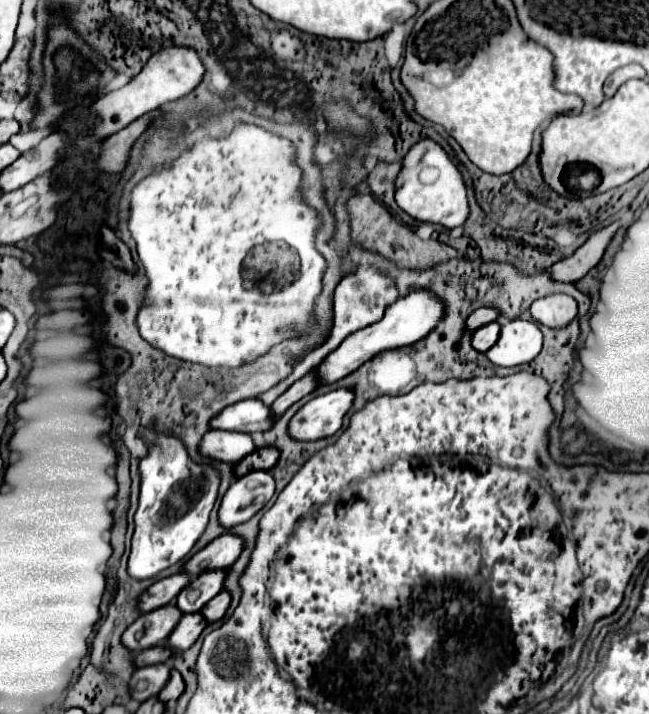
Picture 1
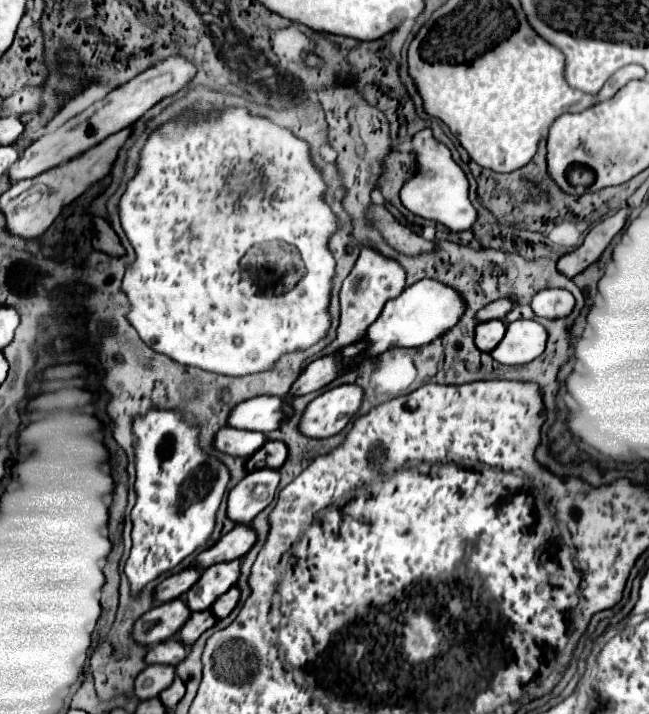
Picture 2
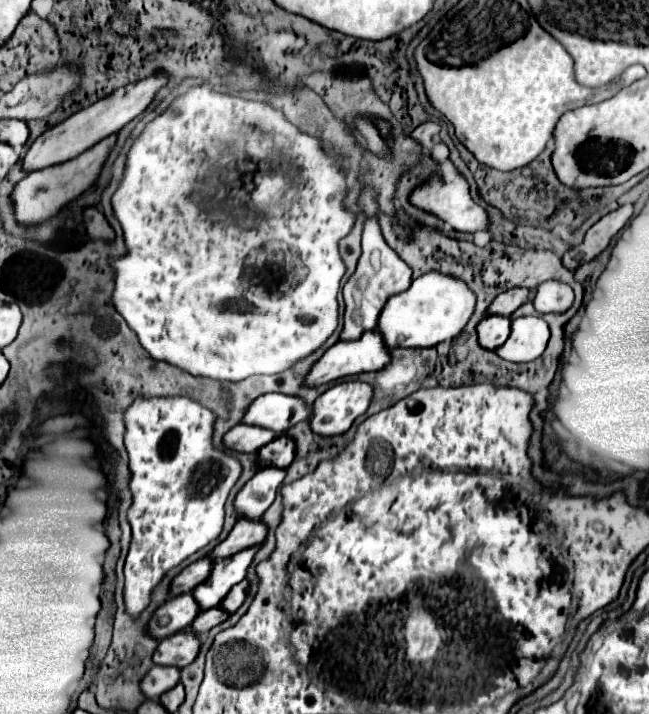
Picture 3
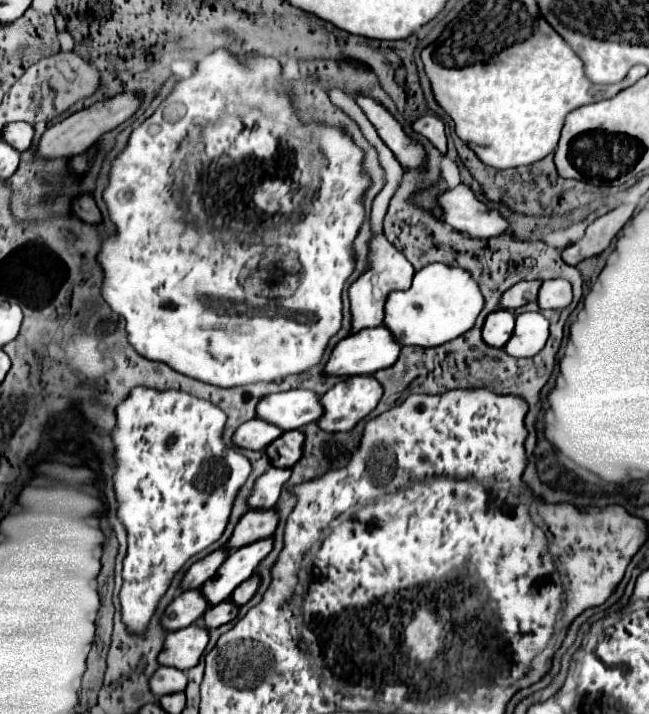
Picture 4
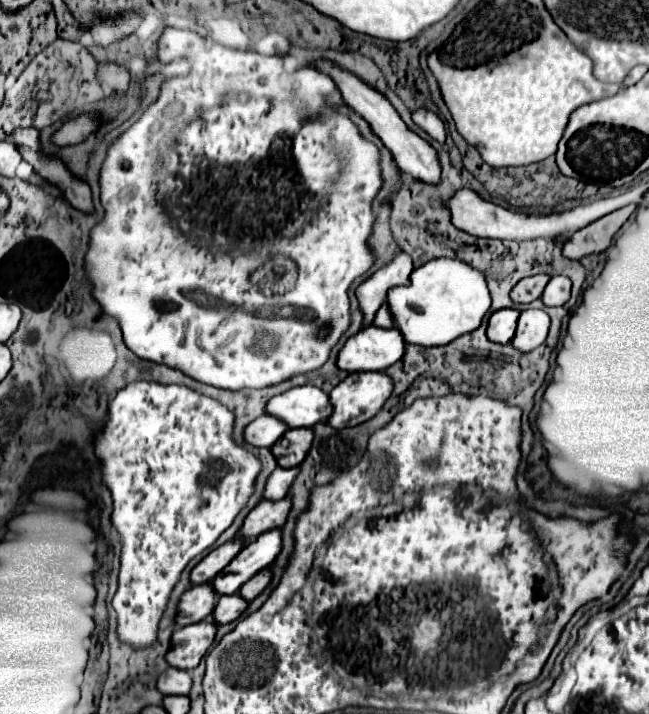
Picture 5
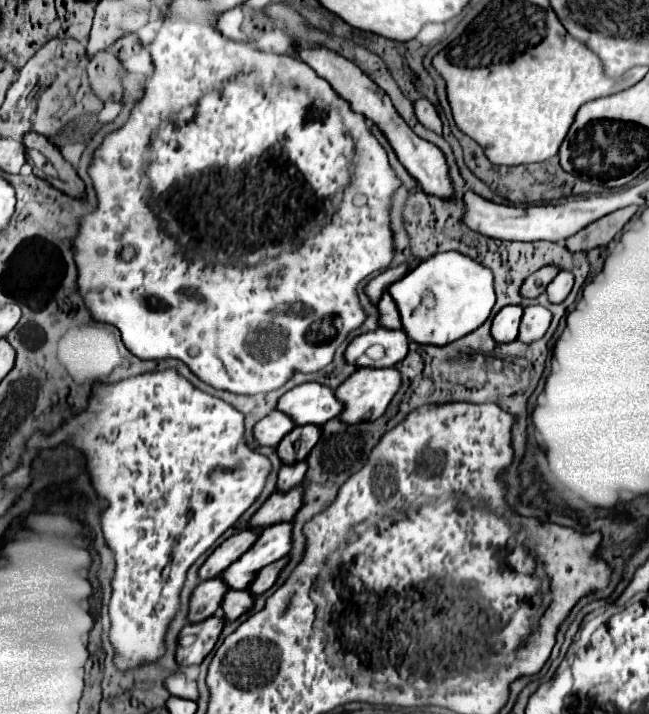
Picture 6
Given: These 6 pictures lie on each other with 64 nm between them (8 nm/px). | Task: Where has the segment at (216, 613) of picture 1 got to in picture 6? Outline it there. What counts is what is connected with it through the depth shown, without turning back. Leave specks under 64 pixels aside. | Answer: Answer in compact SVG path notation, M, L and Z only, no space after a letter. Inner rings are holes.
M278 560L276 564L270 564L268 568L262 568L260 572L258 572L258 576L256 576L256 580L252 582L252 588L248 588L254 596L258 596L258 594L264 594L274 582L276 582L276 578L278 578L278 574L282 572L282 568L286 566L288 562L286 560Z

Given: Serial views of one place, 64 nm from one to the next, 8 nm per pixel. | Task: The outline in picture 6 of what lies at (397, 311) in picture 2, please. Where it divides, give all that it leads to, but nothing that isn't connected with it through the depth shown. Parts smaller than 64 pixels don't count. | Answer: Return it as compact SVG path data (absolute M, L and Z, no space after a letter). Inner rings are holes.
M454 250L438 252L436 256L430 256L428 260L420 262L404 276L404 280L394 282L388 288L388 292L400 310L406 334L418 344L434 344L434 346L446 346L466 336L468 332L480 328L496 304L492 270L480 264L478 260ZM424 290L434 292L436 296L434 310L424 310L420 306Z

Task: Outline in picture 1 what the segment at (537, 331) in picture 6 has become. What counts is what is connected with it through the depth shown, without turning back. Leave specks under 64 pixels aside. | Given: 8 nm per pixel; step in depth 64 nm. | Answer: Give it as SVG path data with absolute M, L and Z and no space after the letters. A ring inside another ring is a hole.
M510 320L502 326L498 342L486 352L496 366L518 366L532 362L542 350L542 330L536 322Z

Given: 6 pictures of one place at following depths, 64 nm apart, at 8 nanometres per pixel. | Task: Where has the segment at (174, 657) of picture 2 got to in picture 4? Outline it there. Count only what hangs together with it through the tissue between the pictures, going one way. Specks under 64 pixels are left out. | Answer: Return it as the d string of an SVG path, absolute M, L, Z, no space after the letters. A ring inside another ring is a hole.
M192 624L182 630L174 630L164 642L164 652L160 652L160 664L178 670L190 670L192 664L198 664L208 640L208 628L202 624Z

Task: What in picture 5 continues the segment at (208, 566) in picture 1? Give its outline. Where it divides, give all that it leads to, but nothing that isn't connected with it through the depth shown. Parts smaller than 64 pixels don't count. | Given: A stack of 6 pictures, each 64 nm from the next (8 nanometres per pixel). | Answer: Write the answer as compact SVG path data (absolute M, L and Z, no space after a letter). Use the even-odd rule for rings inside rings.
M286 496L282 500L262 500L244 520L242 526L242 538L246 540L254 540L258 538L262 532L284 526L288 520L292 508L292 500Z

